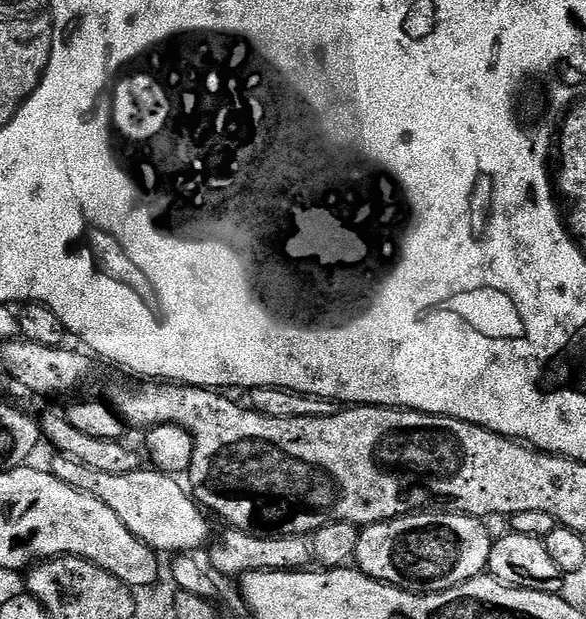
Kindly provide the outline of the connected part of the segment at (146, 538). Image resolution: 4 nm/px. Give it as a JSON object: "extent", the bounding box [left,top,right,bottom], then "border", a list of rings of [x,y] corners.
{"extent":[48,455,212,554],"border":[[[55,455],[53,459],[54,461],[48,464],[48,471],[57,480],[72,486],[77,492],[92,494],[96,498],[96,502],[104,502],[104,506],[108,506],[108,510],[112,510],[112,514],[116,514],[116,518],[120,518],[120,522],[124,522],[124,526],[128,526],[128,530],[132,530],[134,537],[141,544],[147,544],[153,548],[155,553],[194,554],[197,553],[197,548],[202,548],[205,544],[207,547],[212,536],[210,524],[206,521],[208,519],[207,513],[203,511],[198,501],[183,485],[183,489],[178,485],[179,481],[175,477],[151,470],[146,466],[139,468],[137,472],[129,472],[128,474],[104,474],[97,470],[88,470],[88,466],[80,466],[80,462],[72,462],[64,456]]]}

